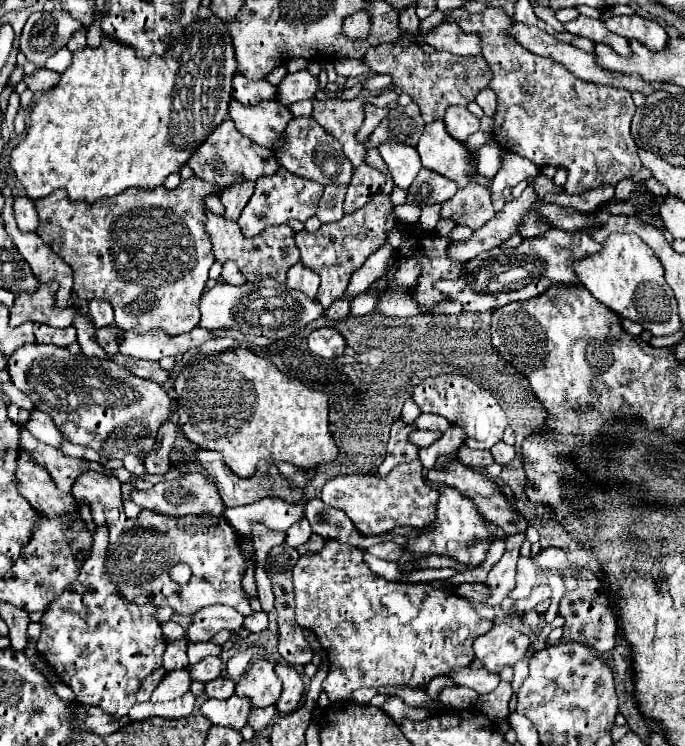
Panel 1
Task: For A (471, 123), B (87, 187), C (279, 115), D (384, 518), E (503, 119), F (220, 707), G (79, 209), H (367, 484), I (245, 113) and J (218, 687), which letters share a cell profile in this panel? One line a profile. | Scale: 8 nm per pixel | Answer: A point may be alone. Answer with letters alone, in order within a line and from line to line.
A
B
C I
D H
E
F
G
J

